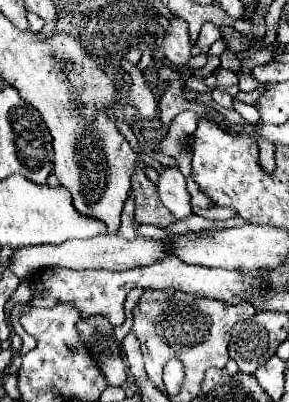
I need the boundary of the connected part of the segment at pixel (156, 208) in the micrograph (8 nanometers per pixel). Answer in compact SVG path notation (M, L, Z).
M136 169L132 175L132 191L136 197L134 219L138 223L152 223L158 227L168 227L176 223L176 217L162 205L154 183L144 175L142 169Z

